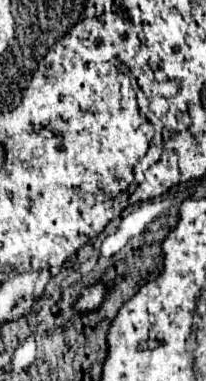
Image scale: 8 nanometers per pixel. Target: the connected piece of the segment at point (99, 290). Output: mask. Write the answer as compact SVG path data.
M98 283L98 285L92 285L88 289L84 289L84 293L80 295L78 303L76 303L76 309L82 313L82 311L94 311L100 307L102 299L108 295L108 287Z

